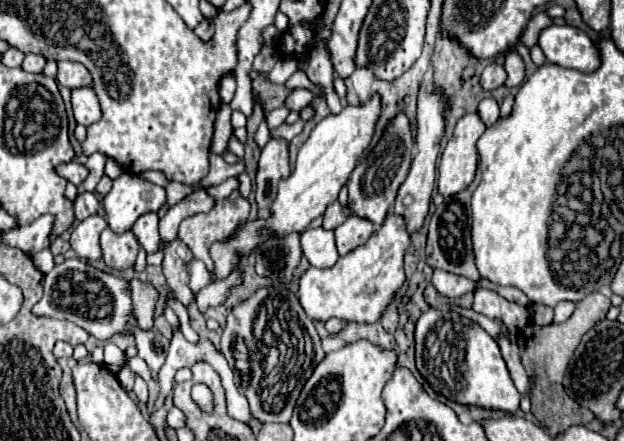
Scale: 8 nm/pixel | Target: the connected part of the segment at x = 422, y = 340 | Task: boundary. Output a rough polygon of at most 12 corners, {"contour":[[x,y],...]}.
{"contour":[[450,310],[416,322],[416,368],[464,406],[520,410],[496,340]]}

